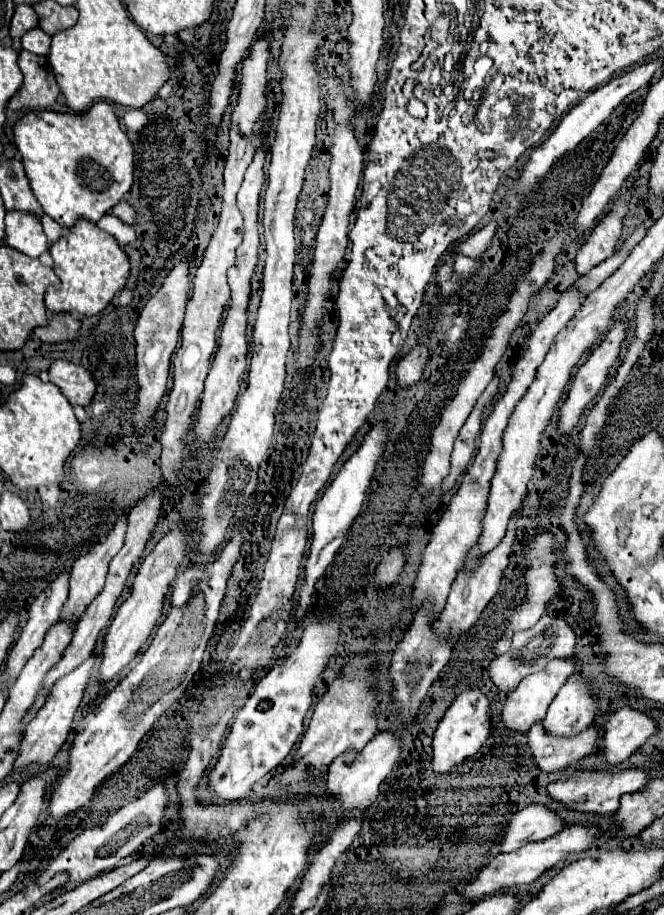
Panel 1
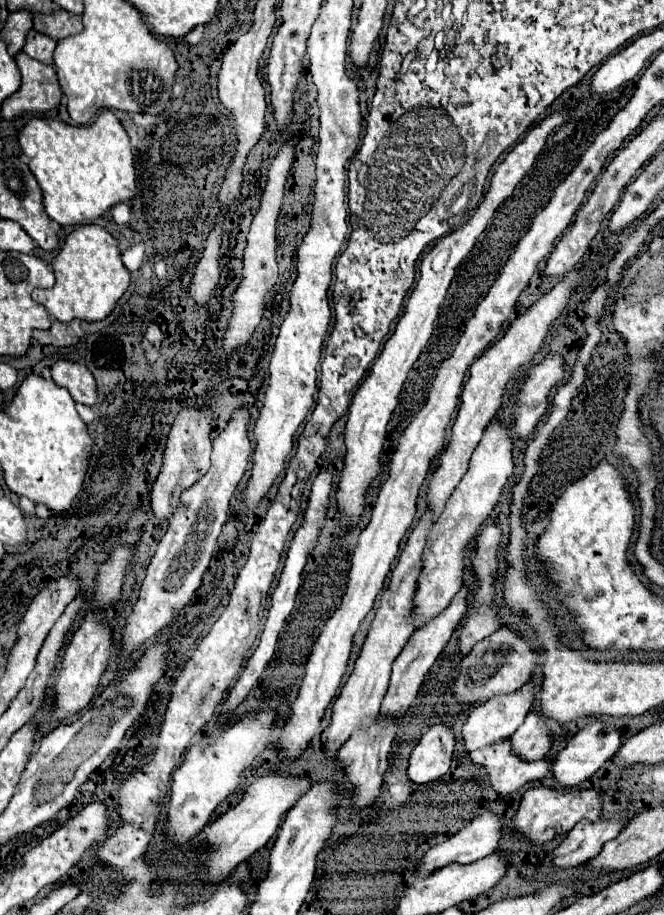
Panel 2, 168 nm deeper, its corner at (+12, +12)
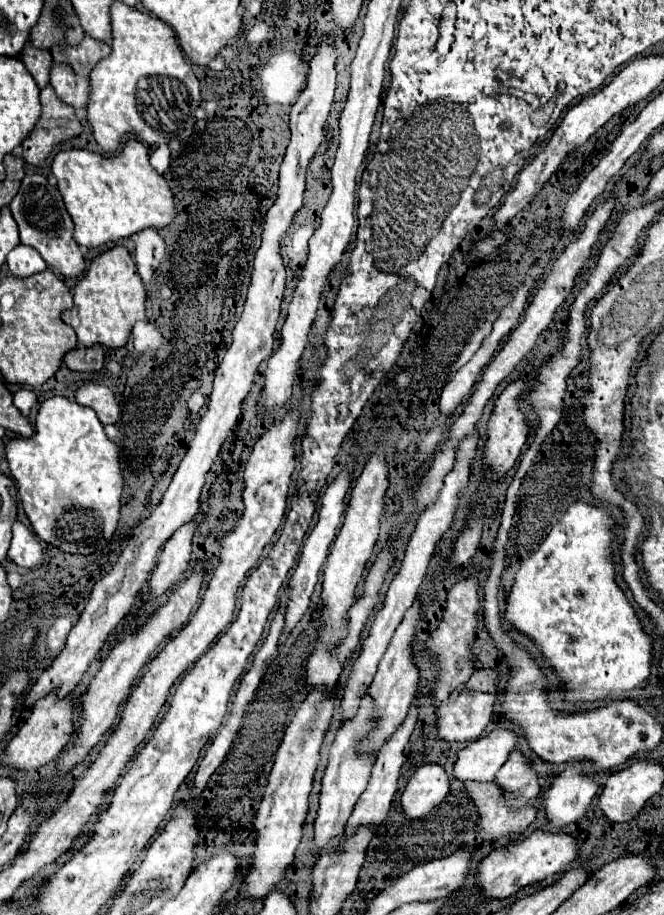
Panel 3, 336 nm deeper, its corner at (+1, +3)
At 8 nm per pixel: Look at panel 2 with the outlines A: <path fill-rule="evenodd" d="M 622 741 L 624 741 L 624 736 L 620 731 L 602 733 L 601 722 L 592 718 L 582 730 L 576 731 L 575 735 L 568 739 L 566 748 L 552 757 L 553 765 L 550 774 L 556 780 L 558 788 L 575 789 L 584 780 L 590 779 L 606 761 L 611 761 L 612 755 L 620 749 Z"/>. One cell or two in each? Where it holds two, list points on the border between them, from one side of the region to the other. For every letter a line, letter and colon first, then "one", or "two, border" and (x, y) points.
A: one

